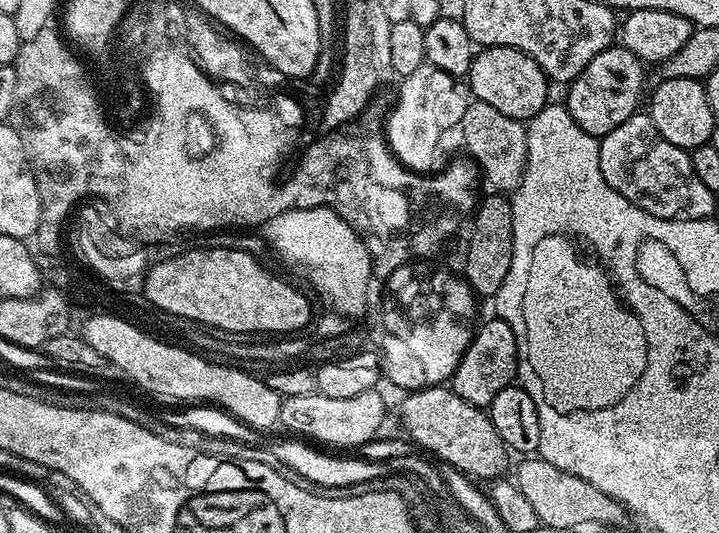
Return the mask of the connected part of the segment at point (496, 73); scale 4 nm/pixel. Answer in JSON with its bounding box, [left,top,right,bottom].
[466,46,550,122]

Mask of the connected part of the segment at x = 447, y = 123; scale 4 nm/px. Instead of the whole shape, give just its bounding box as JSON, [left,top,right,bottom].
[384,66,470,172]

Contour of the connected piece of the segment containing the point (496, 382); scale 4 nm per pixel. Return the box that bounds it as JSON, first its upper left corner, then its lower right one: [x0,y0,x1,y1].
[450,319,518,409]

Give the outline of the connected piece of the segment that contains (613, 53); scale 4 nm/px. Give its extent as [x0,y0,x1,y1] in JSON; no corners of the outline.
[566,46,646,138]

